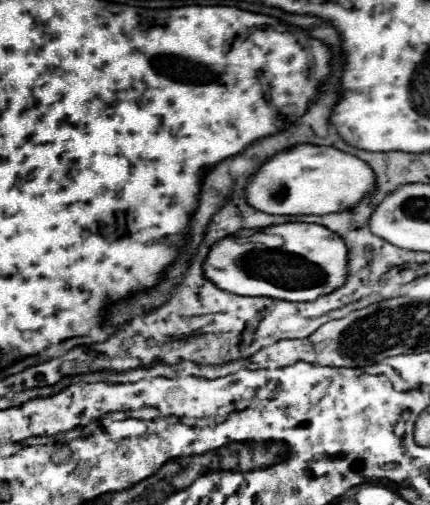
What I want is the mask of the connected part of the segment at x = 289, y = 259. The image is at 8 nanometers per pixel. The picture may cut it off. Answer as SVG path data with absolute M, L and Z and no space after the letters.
M285 222L263 228L263 232L279 234L283 246L265 248L263 244L239 244L235 236L225 236L209 248L203 262L203 276L217 288L239 296L269 296L289 302L311 302L329 294L347 280L347 246L331 230L319 224Z

